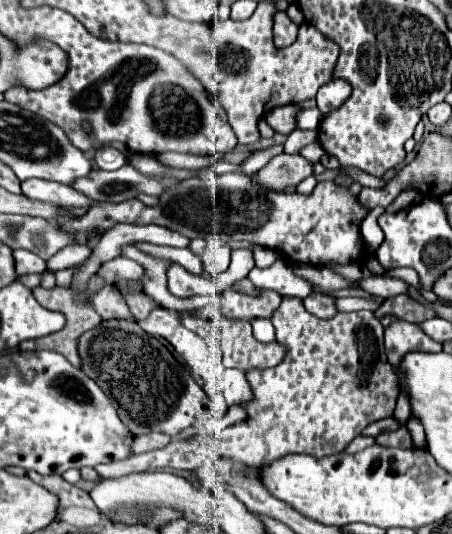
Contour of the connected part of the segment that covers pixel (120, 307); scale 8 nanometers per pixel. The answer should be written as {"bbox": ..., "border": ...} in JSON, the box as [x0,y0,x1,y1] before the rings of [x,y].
{"bbox":[93,286,131,320],"border":[[[103,286],[95,296],[93,296],[93,308],[99,312],[103,320],[113,320],[113,318],[129,318],[131,320],[131,310],[127,308],[127,302],[123,300],[123,294],[115,286]]]}

